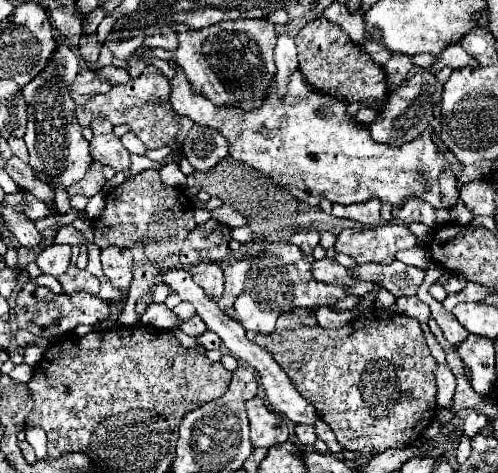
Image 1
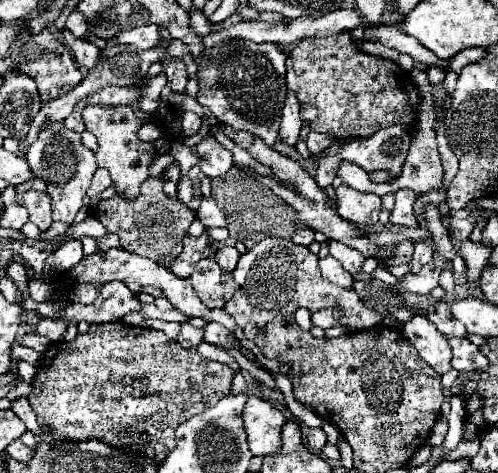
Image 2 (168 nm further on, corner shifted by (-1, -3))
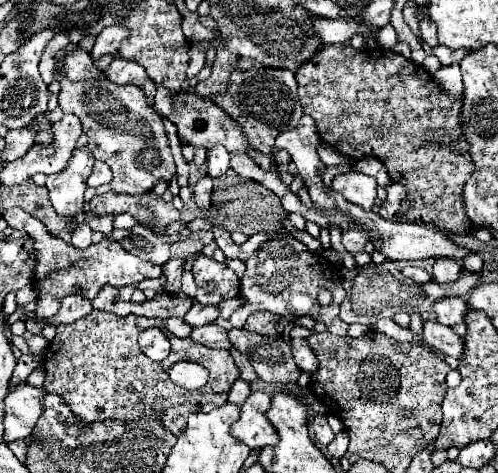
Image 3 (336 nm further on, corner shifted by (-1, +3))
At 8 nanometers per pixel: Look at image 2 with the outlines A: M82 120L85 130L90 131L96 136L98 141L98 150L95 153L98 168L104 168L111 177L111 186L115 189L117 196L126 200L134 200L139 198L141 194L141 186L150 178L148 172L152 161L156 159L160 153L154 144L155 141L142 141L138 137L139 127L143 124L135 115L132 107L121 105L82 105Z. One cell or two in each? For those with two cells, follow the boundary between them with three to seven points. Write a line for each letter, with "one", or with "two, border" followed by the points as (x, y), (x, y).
A: one

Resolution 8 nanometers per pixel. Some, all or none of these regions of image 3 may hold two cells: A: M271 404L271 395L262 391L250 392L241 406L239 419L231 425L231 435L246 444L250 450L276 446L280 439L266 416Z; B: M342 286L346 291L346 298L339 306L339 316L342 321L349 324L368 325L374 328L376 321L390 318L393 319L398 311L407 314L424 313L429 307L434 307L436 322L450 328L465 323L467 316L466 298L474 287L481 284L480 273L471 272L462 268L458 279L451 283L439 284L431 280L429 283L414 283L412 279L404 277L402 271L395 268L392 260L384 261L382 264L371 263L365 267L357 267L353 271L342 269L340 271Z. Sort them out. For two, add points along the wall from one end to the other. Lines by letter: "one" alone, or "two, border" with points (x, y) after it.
A: one
B: two, border (465, 299), (461, 296), (445, 296), (437, 300), (433, 306)

